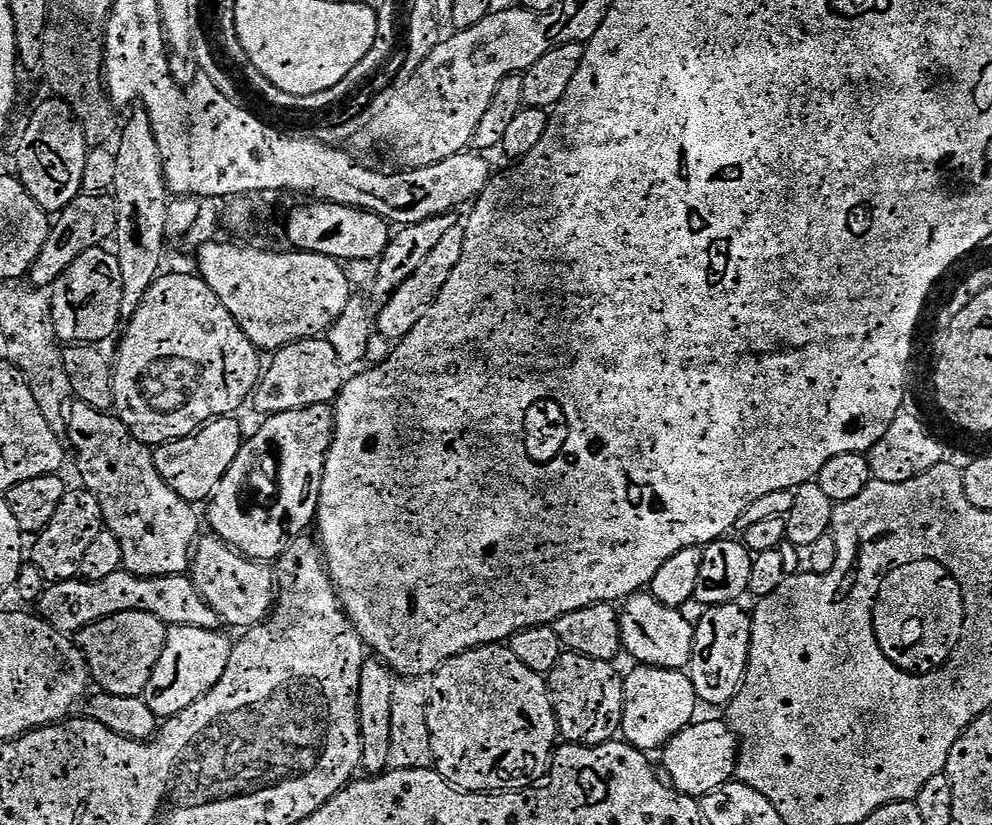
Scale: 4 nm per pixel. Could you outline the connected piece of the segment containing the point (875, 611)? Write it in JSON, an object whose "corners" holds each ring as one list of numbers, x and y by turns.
{"corners":[[920,560,896,570,884,586,870,594,870,610,872,610,872,636,880,658,888,664,898,662,904,668,912,670,928,670,928,668,944,668,950,660,964,660,958,656,956,632,960,630,960,594,956,582,944,572,944,568,934,560]]}

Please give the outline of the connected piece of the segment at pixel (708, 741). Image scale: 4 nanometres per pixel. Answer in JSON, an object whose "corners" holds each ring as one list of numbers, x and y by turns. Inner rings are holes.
{"corners":[[723,719,693,722,668,741,662,749,663,771,677,792,703,798,729,783,736,774,738,741,735,732]]}

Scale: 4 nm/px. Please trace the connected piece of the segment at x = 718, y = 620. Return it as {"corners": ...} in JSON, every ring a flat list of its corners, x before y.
{"corners":[[739,603,714,604,703,609,700,621,695,621,692,660,687,673,701,705,723,709,731,704,744,681,748,669,748,655,752,645,752,617,740,609]]}

